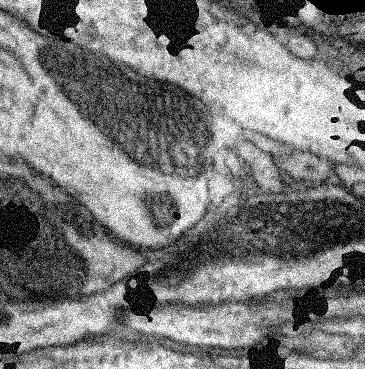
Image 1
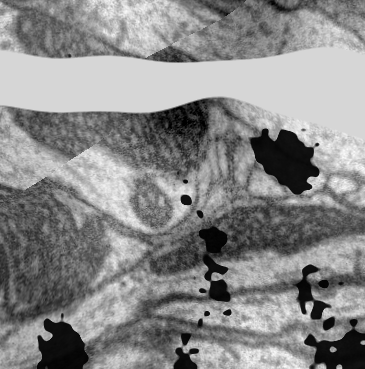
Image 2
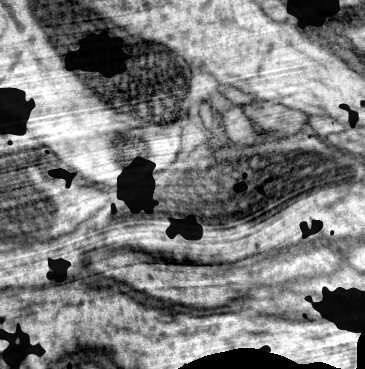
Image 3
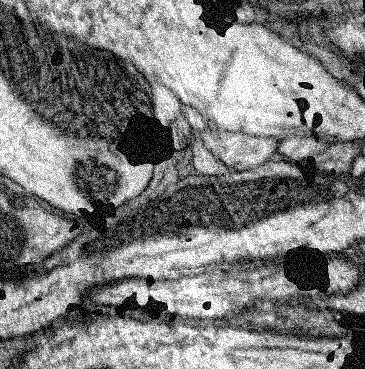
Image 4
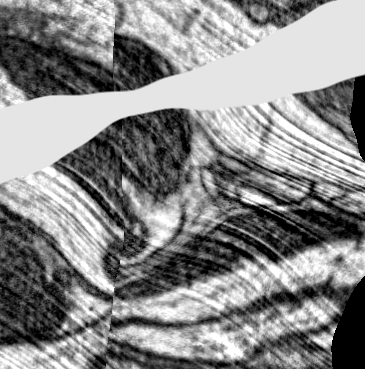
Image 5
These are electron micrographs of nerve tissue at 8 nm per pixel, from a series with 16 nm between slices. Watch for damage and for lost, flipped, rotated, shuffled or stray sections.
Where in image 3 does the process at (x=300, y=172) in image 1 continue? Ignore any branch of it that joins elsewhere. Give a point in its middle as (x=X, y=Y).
(x=277, y=119)

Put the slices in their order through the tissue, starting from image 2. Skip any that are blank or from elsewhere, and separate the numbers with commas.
2, 5, 4, 3, 1

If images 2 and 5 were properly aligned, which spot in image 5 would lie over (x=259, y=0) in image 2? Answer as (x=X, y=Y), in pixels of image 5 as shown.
(x=238, y=9)

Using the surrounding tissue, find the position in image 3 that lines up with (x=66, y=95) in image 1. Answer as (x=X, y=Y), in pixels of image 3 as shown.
(x=52, y=45)

